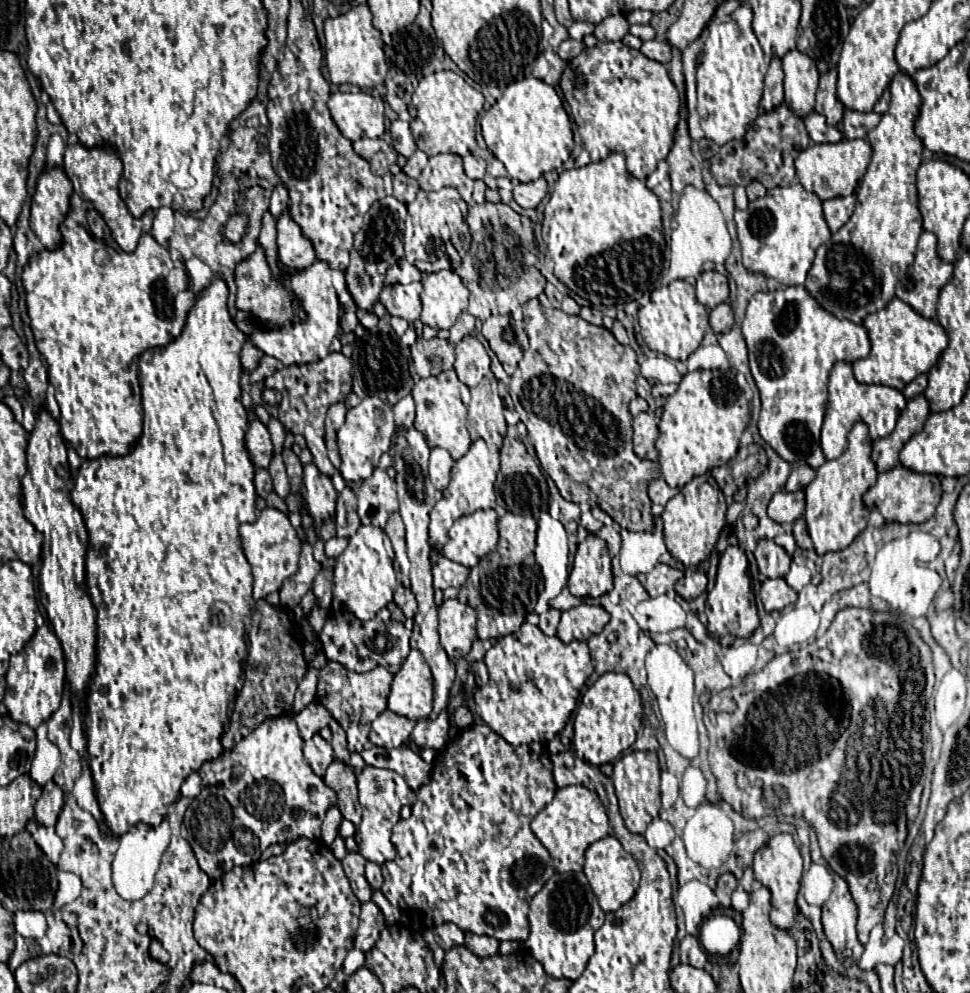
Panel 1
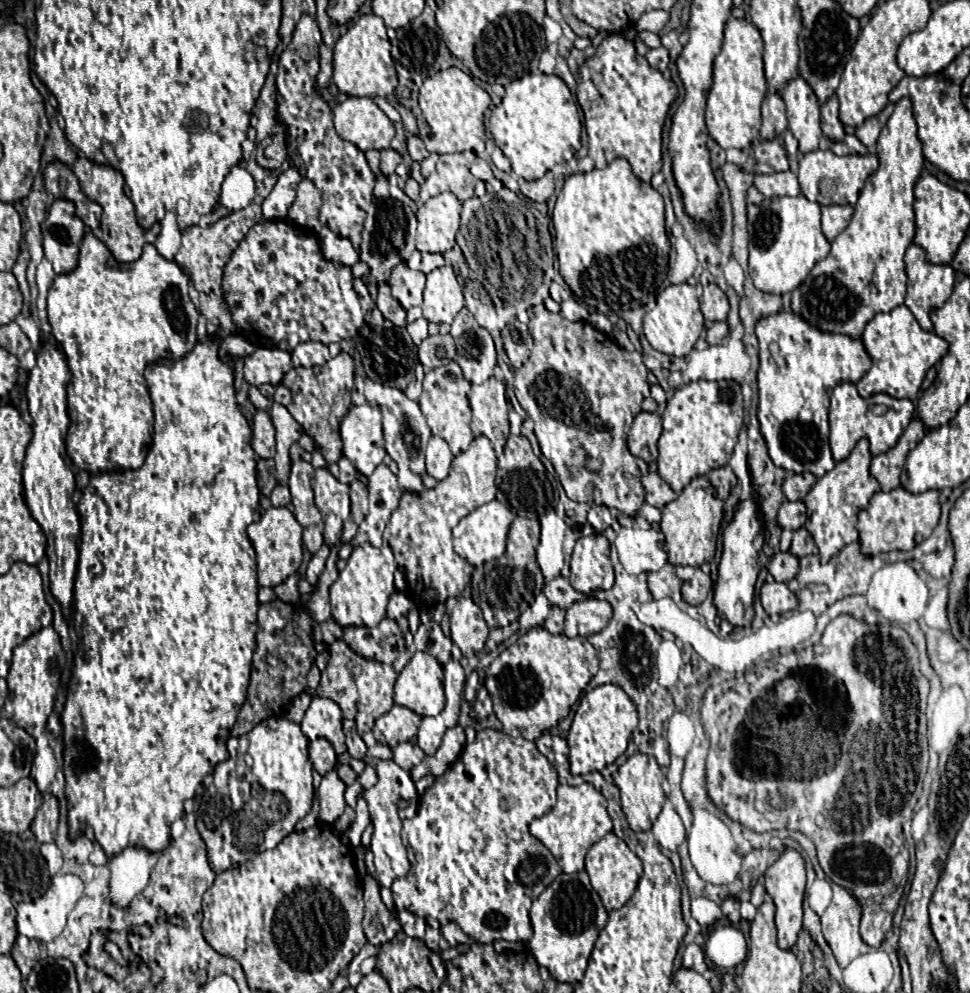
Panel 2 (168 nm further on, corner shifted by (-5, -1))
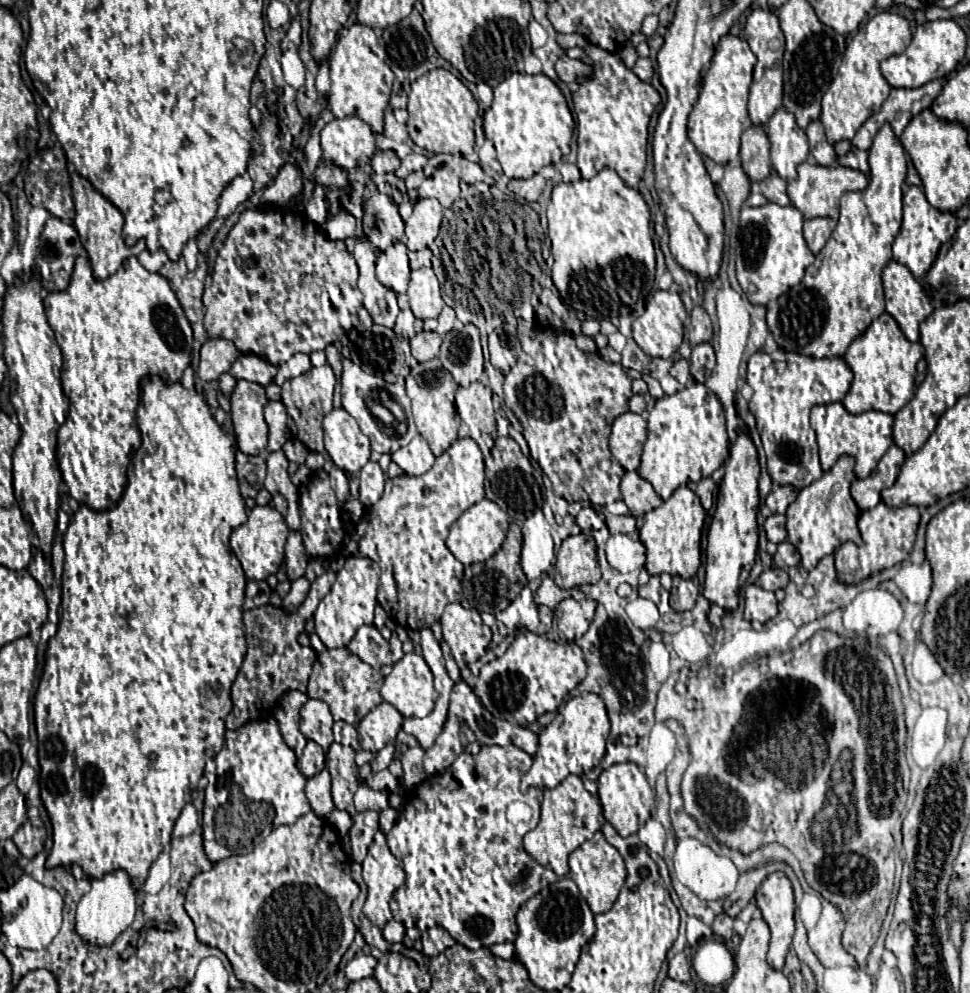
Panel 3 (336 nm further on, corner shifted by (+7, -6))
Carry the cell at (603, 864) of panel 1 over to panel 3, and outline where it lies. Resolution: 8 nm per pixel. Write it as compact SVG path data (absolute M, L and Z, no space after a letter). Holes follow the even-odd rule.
M598 830L590 840L586 840L584 844L580 844L572 854L570 854L570 872L568 876L576 882L580 894L584 896L584 900L588 902L590 910L594 914L602 914L608 912L612 908L612 904L618 898L618 892L626 880L626 866L622 856L618 854L618 850L606 842L604 834Z

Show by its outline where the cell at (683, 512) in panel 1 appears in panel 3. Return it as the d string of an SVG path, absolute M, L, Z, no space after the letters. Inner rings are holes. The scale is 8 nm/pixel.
M688 486L676 488L666 502L644 514L644 524L638 534L640 542L646 546L646 570L650 576L662 572L670 576L680 576L684 580L696 576L696 570L700 566L700 536L704 516L706 514L700 498Z

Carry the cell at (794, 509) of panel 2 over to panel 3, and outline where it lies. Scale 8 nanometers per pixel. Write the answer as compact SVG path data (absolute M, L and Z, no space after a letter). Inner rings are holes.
M772 514L766 518L764 522L764 530L766 530L766 538L774 544L780 544L786 540L788 532L786 532L786 518L784 514Z

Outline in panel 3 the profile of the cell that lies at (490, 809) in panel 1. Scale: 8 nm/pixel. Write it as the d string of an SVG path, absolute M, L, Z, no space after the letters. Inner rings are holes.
M482 746L480 754L460 754L458 760L444 772L428 776L420 786L414 786L412 790L404 792L404 802L402 802L402 810L400 816L396 820L396 826L392 826L392 830L386 834L386 840L390 844L392 854L402 862L402 868L406 872L406 882L404 886L392 896L392 914L396 922L402 922L406 928L416 926L421 932L435 926L442 926L444 930L448 930L448 934L462 946L470 948L470 950L478 950L478 948L488 948L492 944L498 942L514 942L516 934L518 934L518 926L516 926L516 912L520 908L520 904L524 904L526 900L530 900L534 894L538 894L542 888L554 884L558 880L558 876L548 870L542 868L522 846L522 838L526 832L530 832L538 820L540 820L540 804L542 804L542 790L528 790L526 794L520 790L520 778L524 776L524 770L528 770L528 766L532 764L530 754L526 754L524 750L516 748L516 746Z

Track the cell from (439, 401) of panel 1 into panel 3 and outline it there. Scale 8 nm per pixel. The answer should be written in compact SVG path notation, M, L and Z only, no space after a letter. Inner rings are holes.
M438 358L416 364L410 370L410 380L412 384L408 386L408 396L412 400L412 414L414 414L414 422L418 432L426 438L426 442L430 444L430 450L434 456L440 456L456 438L458 438L458 426L460 426L460 418L456 414L456 406L454 406L454 394L458 384L454 382L452 374L448 370L444 370L442 362Z

